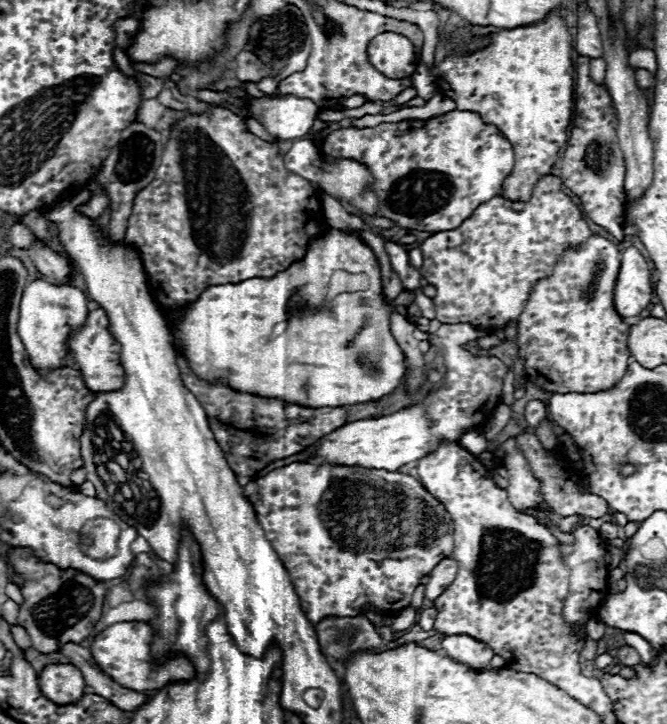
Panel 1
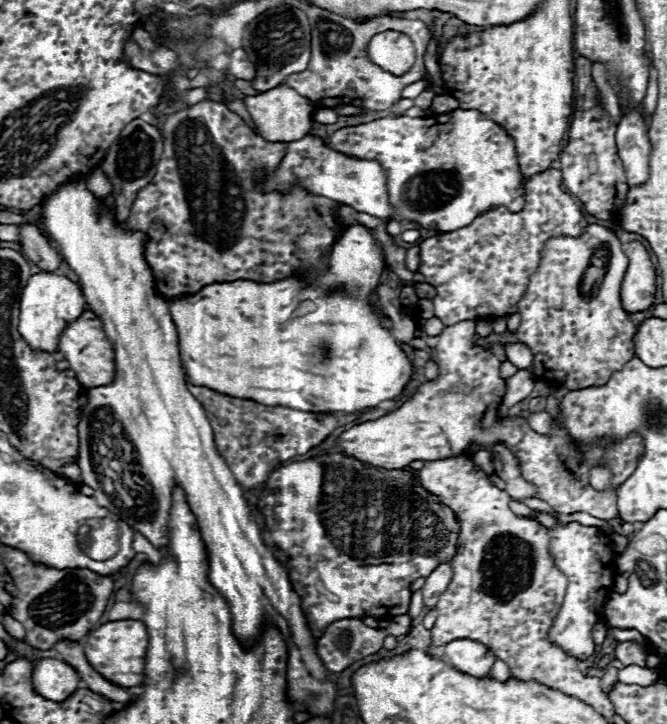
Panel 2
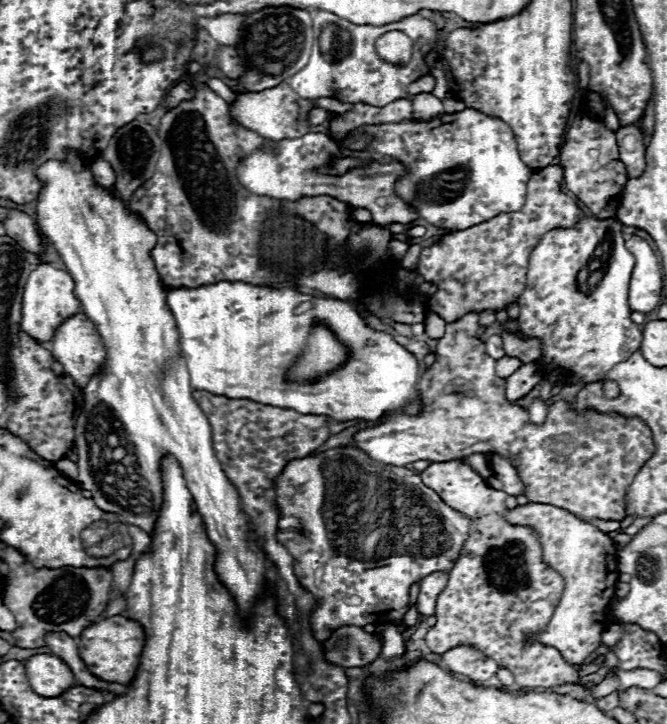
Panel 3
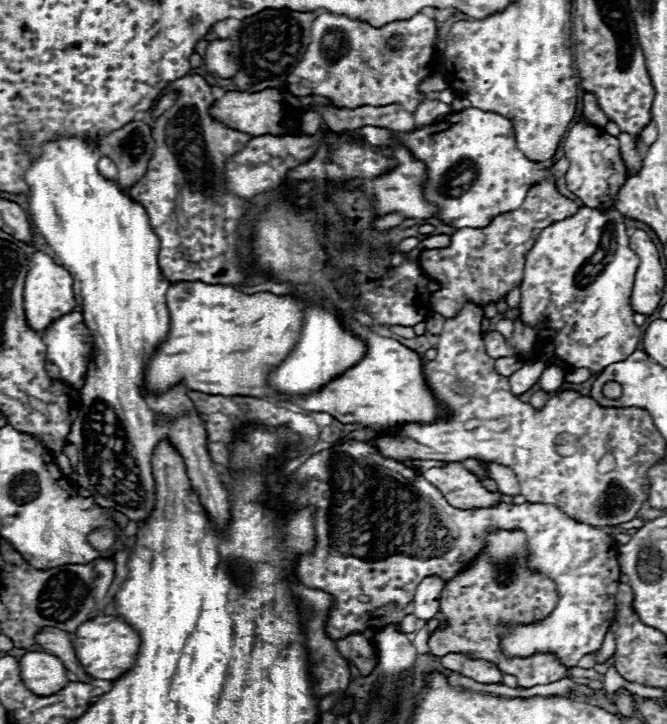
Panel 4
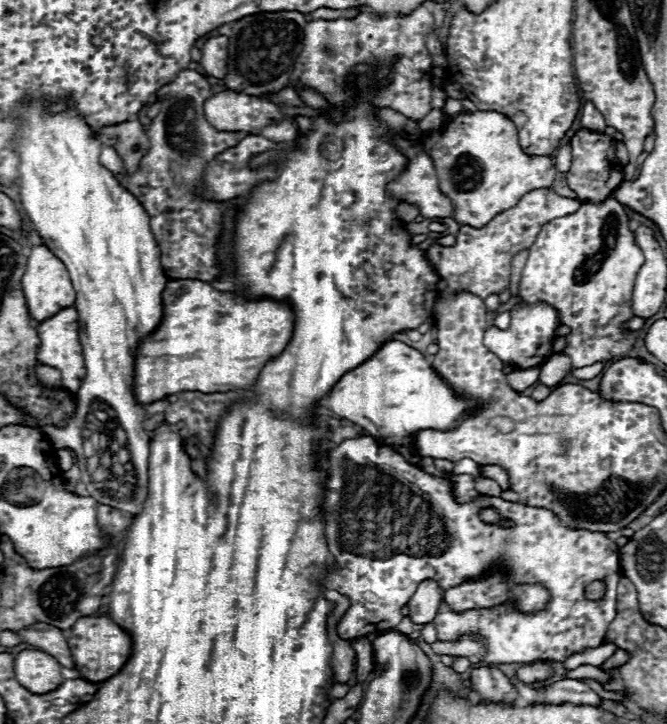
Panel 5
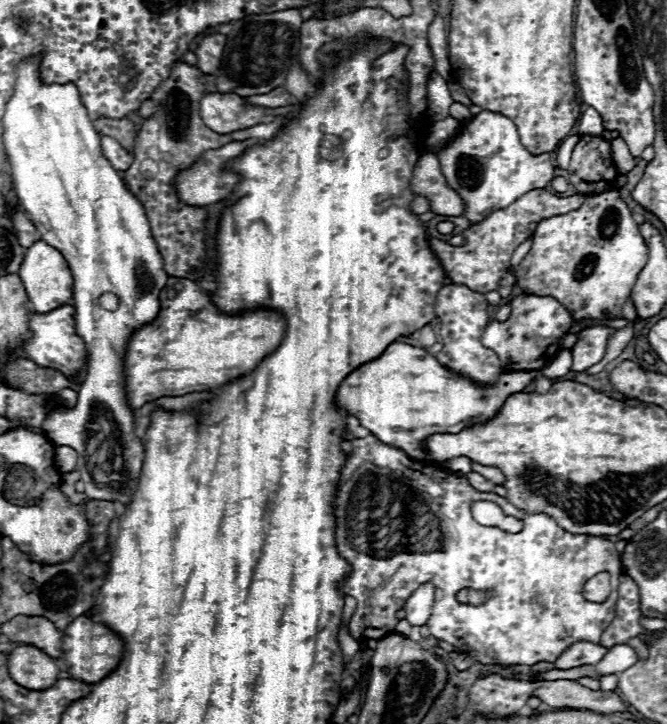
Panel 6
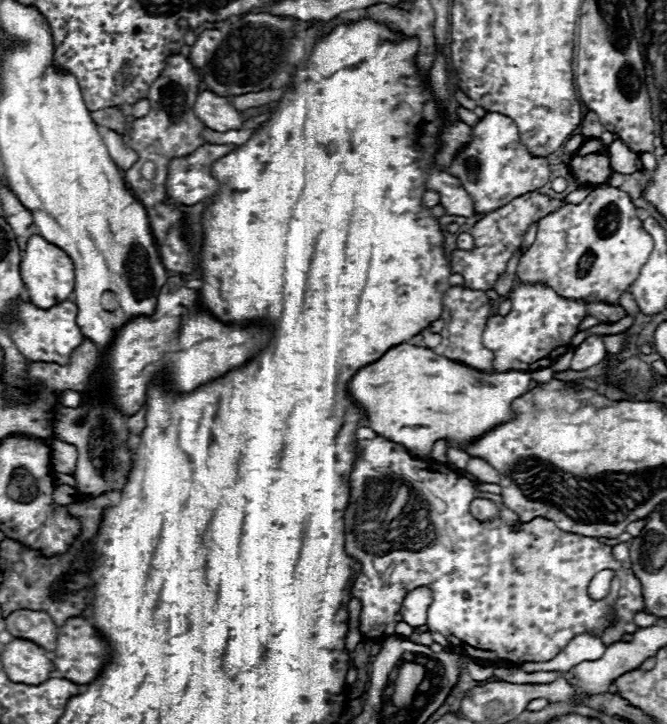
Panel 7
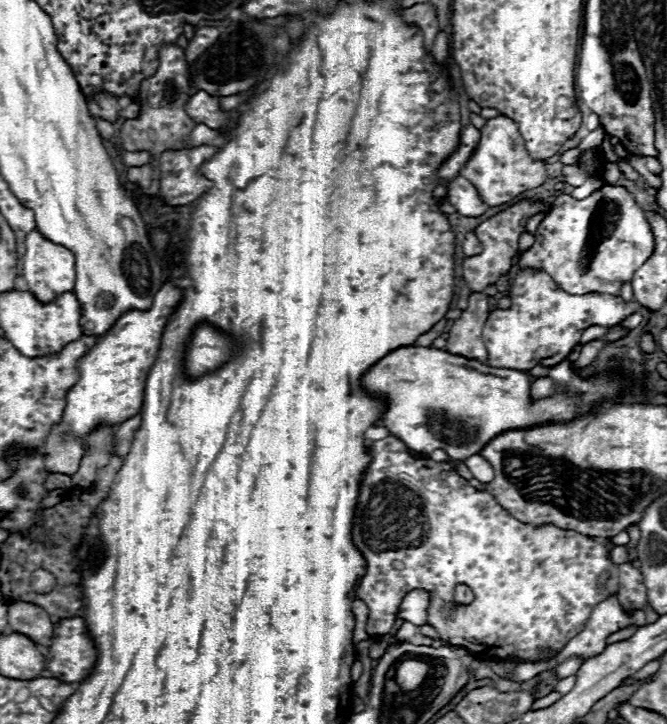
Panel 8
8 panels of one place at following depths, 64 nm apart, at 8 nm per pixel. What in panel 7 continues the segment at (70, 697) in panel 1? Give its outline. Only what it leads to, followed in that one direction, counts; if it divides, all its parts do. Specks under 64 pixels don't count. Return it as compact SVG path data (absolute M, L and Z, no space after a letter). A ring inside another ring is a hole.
M12 640L2 652L2 666L12 682L38 686L54 672L52 660L46 652L28 640Z

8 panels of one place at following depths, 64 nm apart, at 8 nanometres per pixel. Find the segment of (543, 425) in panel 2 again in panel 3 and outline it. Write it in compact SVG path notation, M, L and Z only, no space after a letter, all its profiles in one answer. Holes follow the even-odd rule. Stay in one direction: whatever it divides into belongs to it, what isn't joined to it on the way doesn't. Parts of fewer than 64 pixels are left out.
M534 400L528 408L528 414L530 414L530 422L532 424L544 424L546 420L546 414L548 414L548 406L542 402L542 400Z

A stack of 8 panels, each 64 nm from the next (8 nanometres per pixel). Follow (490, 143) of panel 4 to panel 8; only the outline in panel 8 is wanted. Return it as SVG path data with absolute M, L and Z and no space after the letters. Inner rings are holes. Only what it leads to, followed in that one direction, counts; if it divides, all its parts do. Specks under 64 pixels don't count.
M496 116L486 120L486 124L480 128L480 142L472 152L470 160L460 170L460 176L464 176L476 188L480 200L490 208L512 202L522 192L532 190L548 180L546 162L530 158L528 150L524 148L516 122L506 116Z

